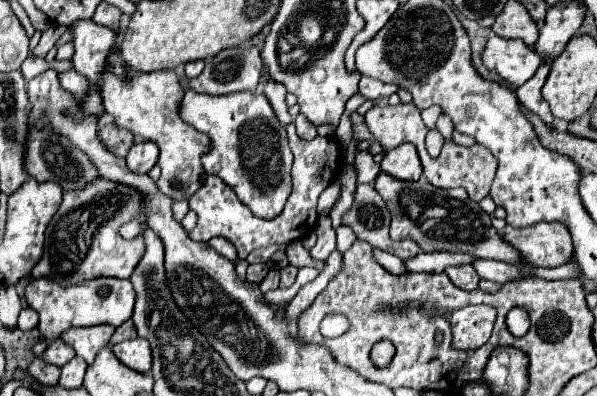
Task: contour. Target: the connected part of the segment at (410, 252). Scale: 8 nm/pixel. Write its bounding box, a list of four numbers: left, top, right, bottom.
[342,185,420,259]

